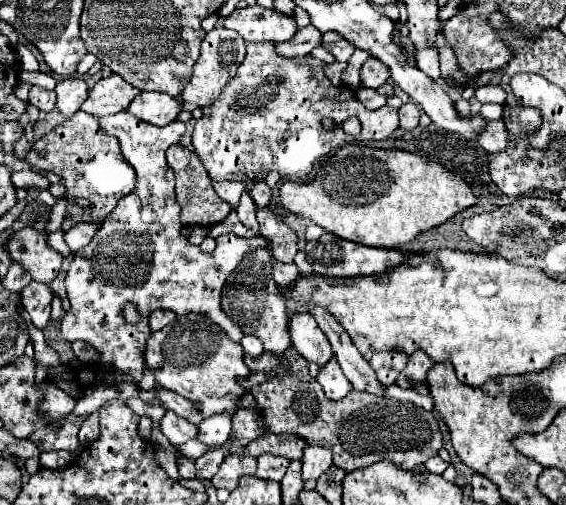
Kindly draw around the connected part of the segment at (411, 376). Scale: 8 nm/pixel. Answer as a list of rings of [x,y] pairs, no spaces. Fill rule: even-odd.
[[[417,350],[415,354],[411,354],[403,374],[399,374],[397,384],[401,388],[413,388],[415,384],[425,384],[427,382],[427,372],[433,368],[433,364],[435,362],[431,362],[431,358],[427,358],[427,354]]]

